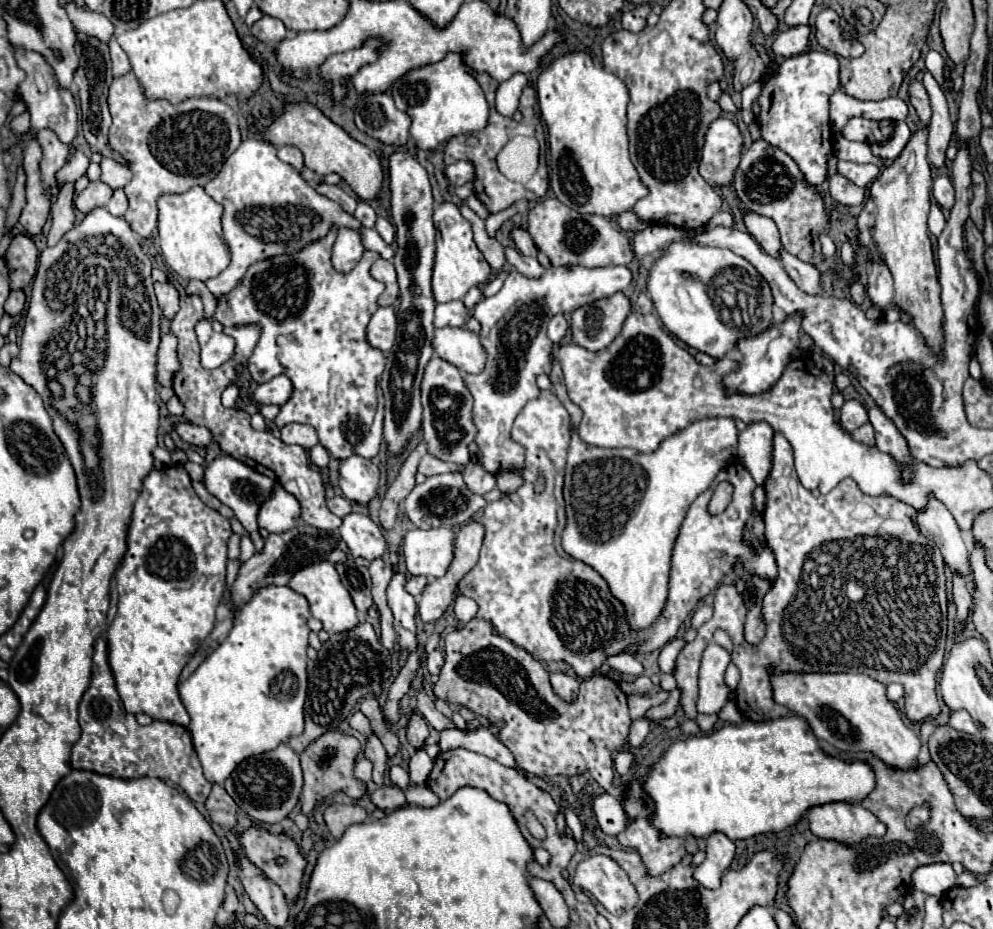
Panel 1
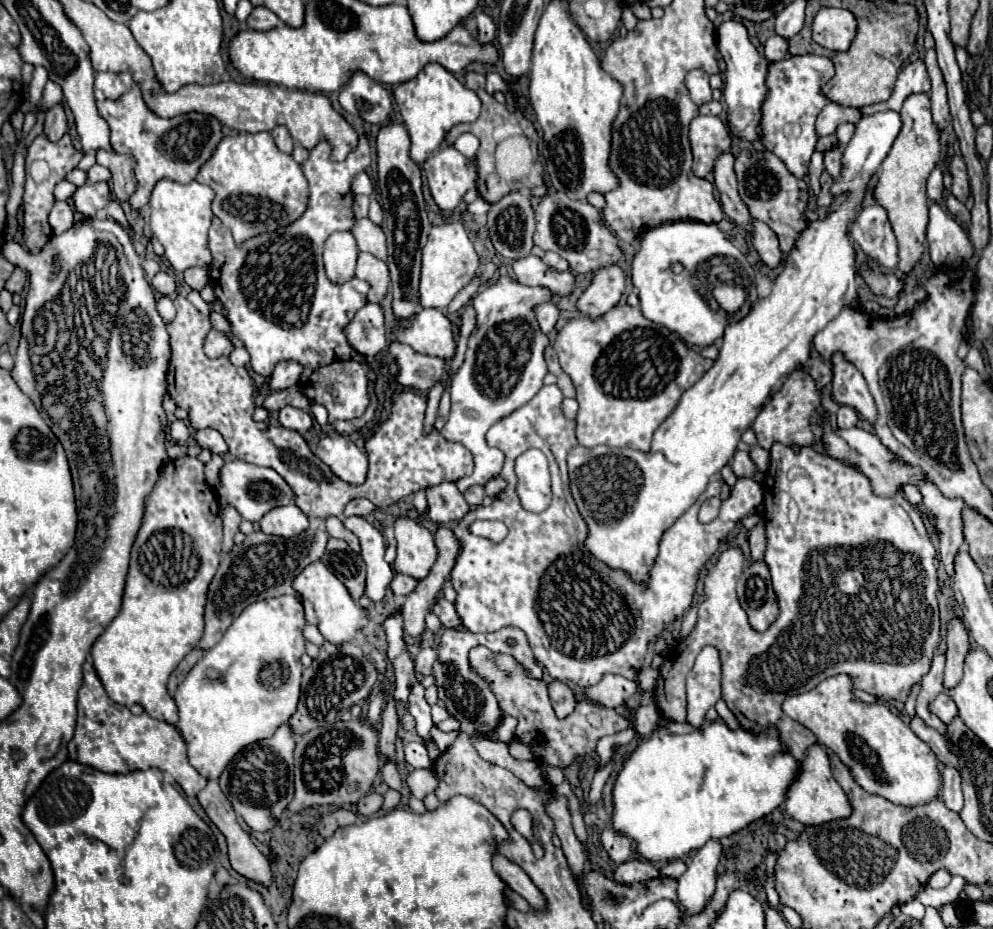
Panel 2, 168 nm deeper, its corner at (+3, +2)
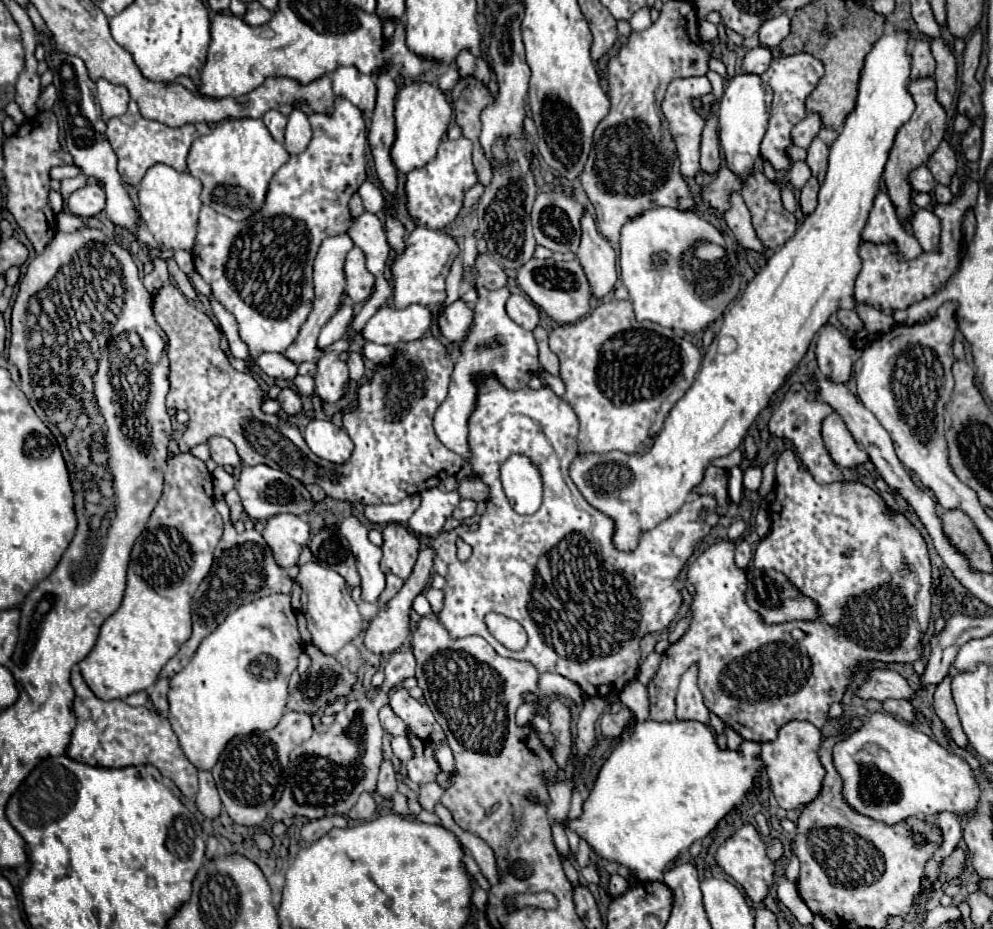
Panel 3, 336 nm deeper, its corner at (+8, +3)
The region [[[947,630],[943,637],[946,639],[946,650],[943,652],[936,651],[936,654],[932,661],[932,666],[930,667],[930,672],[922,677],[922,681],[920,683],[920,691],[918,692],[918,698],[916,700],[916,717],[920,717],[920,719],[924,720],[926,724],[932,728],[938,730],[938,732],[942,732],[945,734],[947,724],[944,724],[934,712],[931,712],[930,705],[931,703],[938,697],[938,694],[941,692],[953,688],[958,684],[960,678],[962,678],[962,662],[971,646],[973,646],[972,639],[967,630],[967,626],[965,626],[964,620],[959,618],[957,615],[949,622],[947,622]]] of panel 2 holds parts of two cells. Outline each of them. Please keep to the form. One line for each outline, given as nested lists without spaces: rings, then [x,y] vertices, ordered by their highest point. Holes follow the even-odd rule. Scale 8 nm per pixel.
[[[957,615],[947,622],[947,630],[943,637],[946,639],[946,650],[944,651],[946,661],[943,684],[947,690],[958,684],[962,678],[962,662],[971,646],[972,639],[965,626],[964,620]]]
[[[936,651],[936,654],[930,667],[930,672],[922,677],[920,683],[920,691],[916,700],[916,717],[924,720],[926,724],[932,728],[945,734],[947,724],[944,724],[934,712],[931,712],[930,705],[938,697],[938,694],[945,691],[943,684],[945,670],[945,653]]]

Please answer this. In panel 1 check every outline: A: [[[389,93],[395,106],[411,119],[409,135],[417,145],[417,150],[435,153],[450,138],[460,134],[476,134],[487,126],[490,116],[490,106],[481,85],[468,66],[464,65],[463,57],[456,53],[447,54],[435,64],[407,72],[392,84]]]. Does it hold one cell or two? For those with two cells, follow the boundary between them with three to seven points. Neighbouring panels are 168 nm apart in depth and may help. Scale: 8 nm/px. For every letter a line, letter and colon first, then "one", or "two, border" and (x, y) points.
A: one

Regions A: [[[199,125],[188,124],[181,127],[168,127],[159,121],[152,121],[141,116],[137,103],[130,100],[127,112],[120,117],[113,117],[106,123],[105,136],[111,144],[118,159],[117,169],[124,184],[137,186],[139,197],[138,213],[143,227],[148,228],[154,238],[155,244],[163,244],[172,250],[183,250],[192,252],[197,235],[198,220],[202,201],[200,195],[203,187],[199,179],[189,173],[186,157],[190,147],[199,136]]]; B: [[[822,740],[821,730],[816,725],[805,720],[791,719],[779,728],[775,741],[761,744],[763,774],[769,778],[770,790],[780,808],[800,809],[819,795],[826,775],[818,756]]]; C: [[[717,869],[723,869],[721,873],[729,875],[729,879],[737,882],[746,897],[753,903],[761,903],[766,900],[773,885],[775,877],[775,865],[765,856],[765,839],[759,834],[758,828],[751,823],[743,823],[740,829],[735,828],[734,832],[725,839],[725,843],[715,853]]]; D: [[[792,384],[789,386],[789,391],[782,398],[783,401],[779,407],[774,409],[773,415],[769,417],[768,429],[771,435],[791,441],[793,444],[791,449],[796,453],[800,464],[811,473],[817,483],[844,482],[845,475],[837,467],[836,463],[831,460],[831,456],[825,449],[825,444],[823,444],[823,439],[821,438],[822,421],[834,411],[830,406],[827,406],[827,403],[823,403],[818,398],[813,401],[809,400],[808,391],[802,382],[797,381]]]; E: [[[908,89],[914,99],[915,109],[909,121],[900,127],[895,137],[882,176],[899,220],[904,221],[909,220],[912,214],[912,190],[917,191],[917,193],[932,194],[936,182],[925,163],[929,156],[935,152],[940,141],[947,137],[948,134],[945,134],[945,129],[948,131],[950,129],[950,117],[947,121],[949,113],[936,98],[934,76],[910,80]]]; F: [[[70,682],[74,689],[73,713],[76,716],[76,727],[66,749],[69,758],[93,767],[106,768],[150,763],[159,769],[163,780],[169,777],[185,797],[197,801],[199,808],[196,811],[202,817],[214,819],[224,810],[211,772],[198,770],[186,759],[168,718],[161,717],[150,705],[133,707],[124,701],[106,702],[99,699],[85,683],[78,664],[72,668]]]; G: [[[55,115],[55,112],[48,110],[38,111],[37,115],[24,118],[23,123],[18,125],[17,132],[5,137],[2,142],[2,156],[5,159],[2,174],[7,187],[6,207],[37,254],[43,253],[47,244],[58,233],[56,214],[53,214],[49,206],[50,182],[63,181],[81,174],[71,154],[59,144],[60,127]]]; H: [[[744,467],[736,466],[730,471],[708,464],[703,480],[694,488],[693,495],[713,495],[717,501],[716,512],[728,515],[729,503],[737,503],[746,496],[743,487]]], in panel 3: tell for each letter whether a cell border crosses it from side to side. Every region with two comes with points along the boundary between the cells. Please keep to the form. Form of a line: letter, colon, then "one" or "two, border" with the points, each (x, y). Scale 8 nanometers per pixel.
A: two, border (187, 170), (177, 170), (163, 162), (155, 162), (144, 173), (137, 186)
B: one
C: one
D: one
E: two, border (924, 165), (921, 164), (908, 173), (907, 180), (912, 189)
F: two, border (198, 770), (197, 791), (192, 800)
G: two, border (73, 164), (53, 166), (48, 174), (51, 180)
H: two, border (728, 471), (727, 493), (732, 501)

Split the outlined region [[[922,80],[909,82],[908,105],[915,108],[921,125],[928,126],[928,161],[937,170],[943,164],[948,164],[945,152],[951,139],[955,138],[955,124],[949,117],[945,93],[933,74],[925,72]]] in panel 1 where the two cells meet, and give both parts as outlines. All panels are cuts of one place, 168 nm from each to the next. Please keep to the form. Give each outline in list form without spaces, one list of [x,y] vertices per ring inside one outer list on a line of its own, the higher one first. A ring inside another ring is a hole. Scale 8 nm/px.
[[[925,72],[923,85],[927,89],[932,109],[931,120],[928,124],[928,161],[937,170],[943,164],[947,166],[945,152],[949,142],[955,138],[955,124],[951,122],[947,100],[941,86],[931,72]]]
[[[911,80],[907,92],[909,98],[908,105],[915,108],[919,122],[922,123],[921,125],[928,126],[931,120],[932,109],[925,85],[923,85],[923,82],[919,82],[919,80]]]

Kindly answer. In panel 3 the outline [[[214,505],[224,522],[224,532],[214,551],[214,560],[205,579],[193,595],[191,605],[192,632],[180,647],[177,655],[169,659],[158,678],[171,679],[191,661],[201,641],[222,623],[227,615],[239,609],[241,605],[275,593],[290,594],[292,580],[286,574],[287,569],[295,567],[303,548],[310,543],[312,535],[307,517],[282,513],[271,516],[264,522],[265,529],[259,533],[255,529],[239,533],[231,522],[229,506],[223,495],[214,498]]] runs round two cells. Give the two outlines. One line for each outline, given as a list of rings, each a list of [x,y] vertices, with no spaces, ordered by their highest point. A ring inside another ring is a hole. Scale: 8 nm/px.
[[[223,495],[214,498],[214,505],[220,513],[224,522],[224,532],[217,548],[214,551],[214,560],[205,579],[201,581],[199,588],[193,595],[191,605],[192,632],[180,647],[177,655],[169,659],[161,670],[158,678],[171,679],[179,673],[191,661],[201,641],[222,623],[227,615],[239,609],[241,605],[256,601],[256,599],[275,593],[290,594],[292,591],[292,580],[283,568],[275,563],[273,554],[261,533],[253,530],[244,530],[239,533],[231,522],[229,506]]]
[[[282,513],[266,519],[264,525],[262,536],[275,563],[284,571],[295,567],[299,563],[303,548],[312,538],[307,517]]]

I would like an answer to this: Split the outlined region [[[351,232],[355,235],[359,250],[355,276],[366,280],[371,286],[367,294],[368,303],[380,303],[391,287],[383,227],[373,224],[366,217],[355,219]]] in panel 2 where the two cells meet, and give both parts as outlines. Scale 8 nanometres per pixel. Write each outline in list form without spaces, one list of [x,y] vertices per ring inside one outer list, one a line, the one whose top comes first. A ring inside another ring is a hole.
[[[367,217],[355,219],[354,227],[351,229],[359,252],[373,254],[376,258],[386,261],[387,241],[383,227],[373,224]]]
[[[359,252],[355,276],[366,280],[371,286],[367,294],[368,303],[380,303],[390,292],[391,279],[386,261],[373,254]]]

